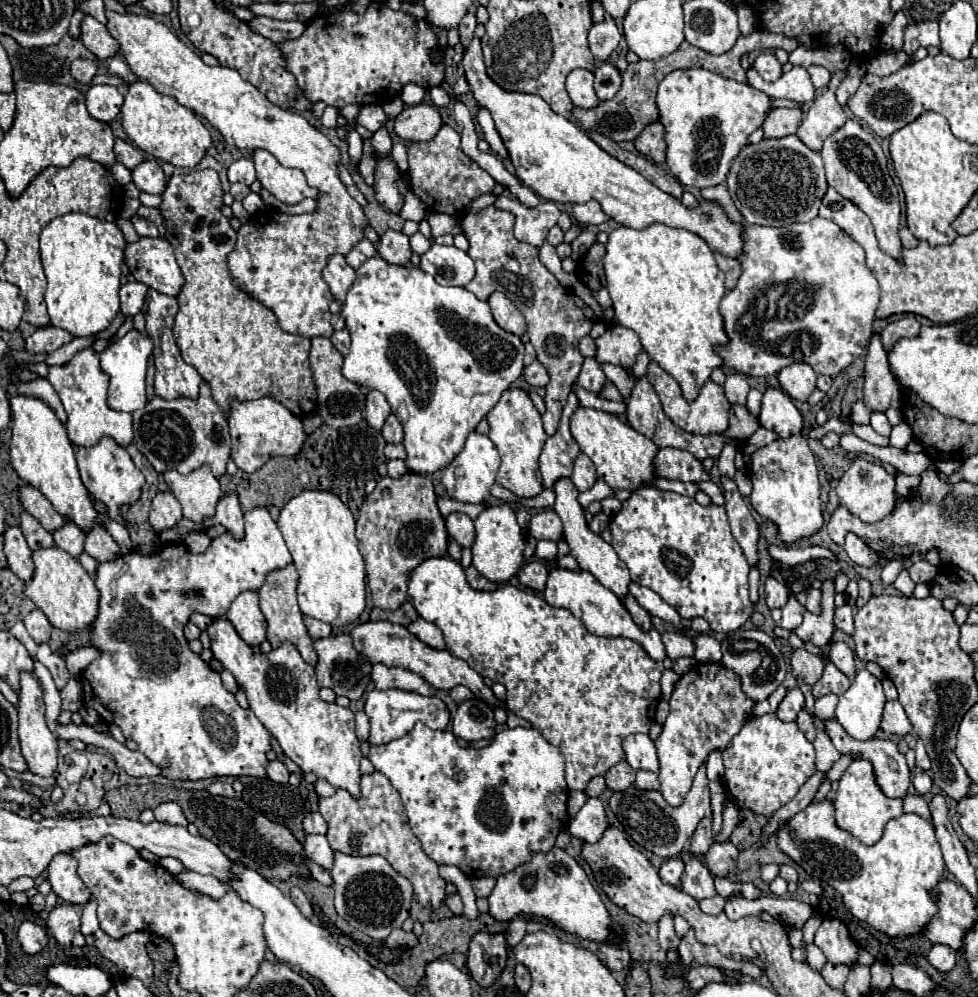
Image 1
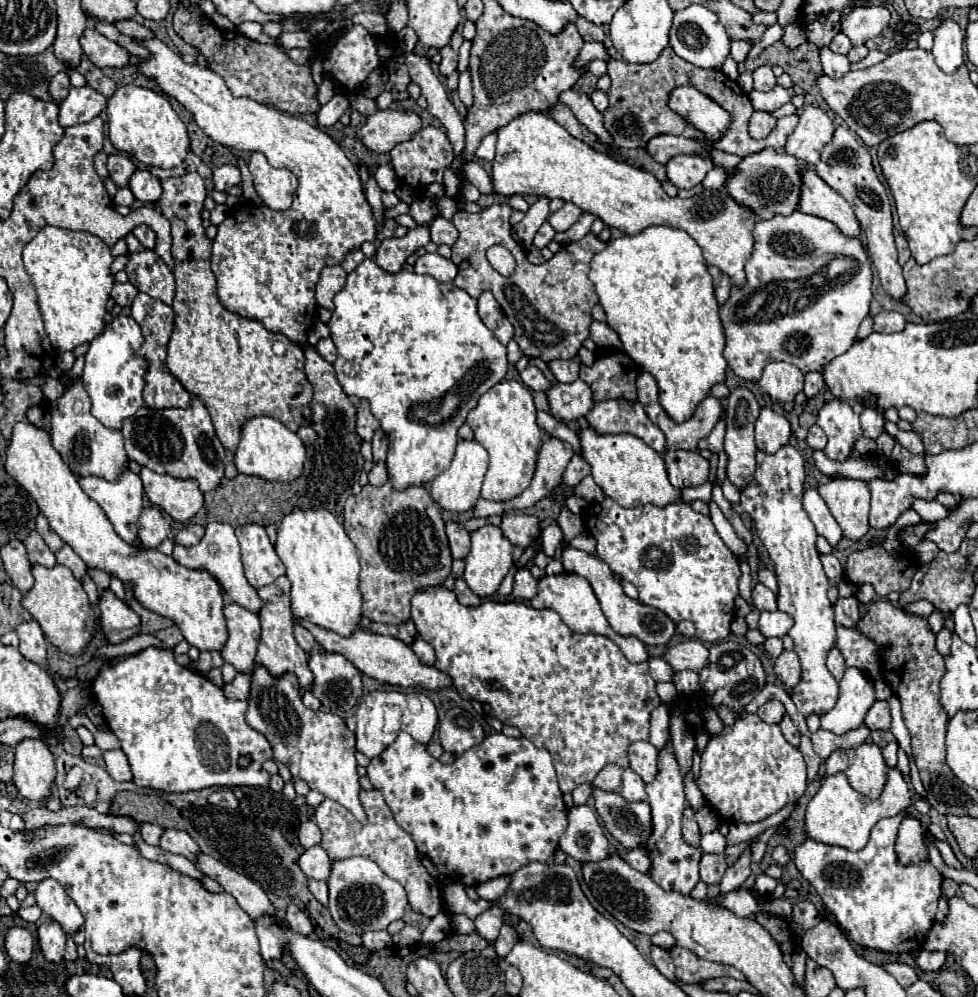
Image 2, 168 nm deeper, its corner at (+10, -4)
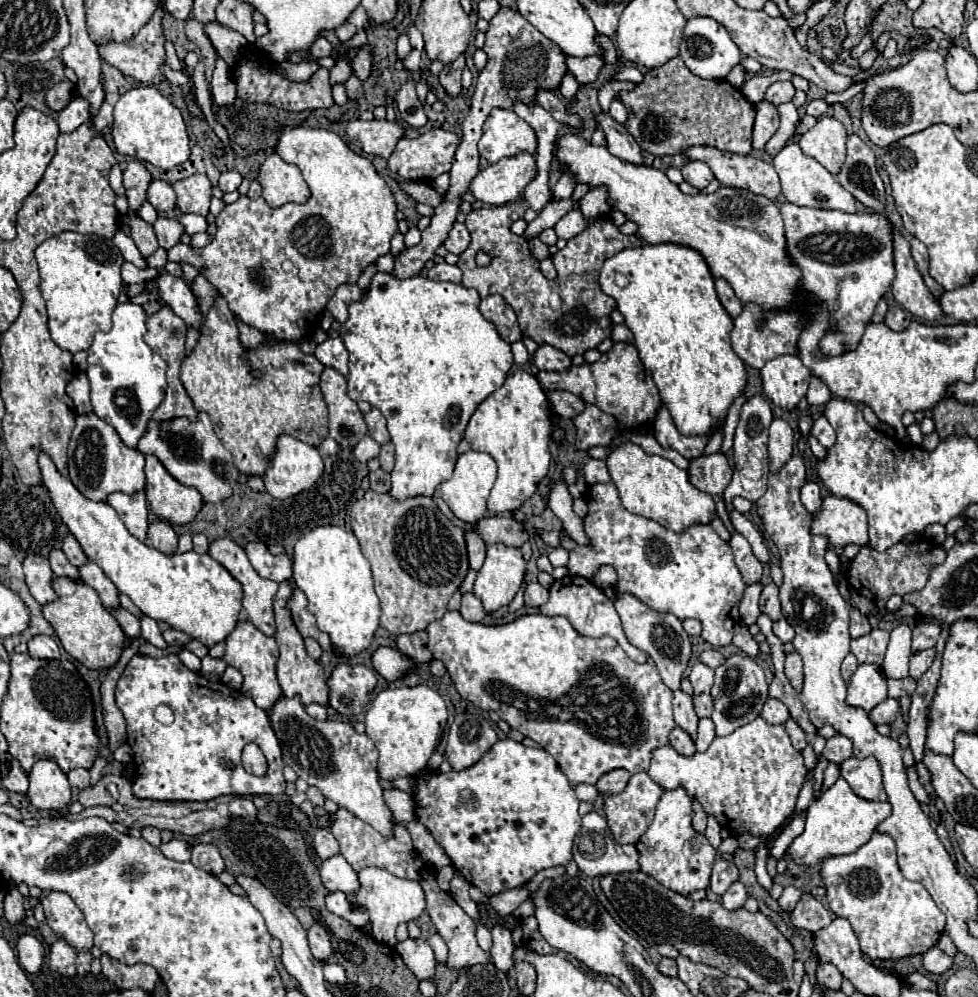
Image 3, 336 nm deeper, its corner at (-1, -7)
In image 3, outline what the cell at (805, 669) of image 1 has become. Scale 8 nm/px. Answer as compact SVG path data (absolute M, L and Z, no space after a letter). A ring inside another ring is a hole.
M792 652L792 654L786 654L786 678L790 680L790 684L794 686L796 692L802 690L802 680L804 680L804 674L802 674L802 658L798 652Z

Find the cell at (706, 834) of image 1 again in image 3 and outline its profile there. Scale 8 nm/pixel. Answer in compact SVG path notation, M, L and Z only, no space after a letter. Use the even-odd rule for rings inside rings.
M694 800L694 802L692 802L692 806L694 806L692 826L694 826L694 830L696 830L696 832L704 834L704 832L706 832L706 812L704 812L704 808L702 808L702 804L700 804L698 800Z

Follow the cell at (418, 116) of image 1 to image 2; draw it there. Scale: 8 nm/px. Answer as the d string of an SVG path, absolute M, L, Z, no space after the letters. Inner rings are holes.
M385 109L367 117L357 129L357 139L375 153L389 153L397 143L409 141L421 129L421 119L415 113Z

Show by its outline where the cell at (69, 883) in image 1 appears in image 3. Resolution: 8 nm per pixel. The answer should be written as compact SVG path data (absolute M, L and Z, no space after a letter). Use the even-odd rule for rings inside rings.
M48 892L42 898L48 926L76 950L92 948L92 930L88 928L84 914L66 892Z

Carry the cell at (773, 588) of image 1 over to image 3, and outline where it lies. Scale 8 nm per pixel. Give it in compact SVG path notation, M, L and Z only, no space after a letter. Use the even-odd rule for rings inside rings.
M766 584L760 596L760 610L764 614L768 614L772 620L780 620L782 618L782 610L780 610L780 600L778 600L778 586L776 584Z

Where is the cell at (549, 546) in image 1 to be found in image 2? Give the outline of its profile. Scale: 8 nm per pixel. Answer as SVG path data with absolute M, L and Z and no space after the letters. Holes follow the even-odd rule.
M515 564L511 567L509 573L505 576L503 582L500 585L498 593L501 596L509 596L512 593L513 581L515 573L518 571L518 568Z

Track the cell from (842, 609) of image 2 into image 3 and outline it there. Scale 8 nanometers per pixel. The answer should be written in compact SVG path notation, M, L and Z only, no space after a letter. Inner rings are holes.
M850 608L850 636L852 638L858 638L858 636L864 636L872 630L868 618L858 610L858 608Z

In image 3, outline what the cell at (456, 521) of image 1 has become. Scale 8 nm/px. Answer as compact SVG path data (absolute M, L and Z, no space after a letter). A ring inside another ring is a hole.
M466 532L466 548L468 548L468 560L470 568L478 570L484 564L486 558L486 544L476 532Z

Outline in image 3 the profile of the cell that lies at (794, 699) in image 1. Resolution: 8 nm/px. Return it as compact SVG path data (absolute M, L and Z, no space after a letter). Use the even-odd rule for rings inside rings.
M768 698L766 700L766 706L762 708L762 714L760 714L768 724L784 724L788 718L790 718L790 712L788 708L780 702L780 700L774 700L774 698Z

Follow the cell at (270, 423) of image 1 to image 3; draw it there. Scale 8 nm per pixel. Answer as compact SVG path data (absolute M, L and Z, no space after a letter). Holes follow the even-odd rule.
M282 434L276 440L276 450L270 456L270 466L266 468L262 480L266 490L274 496L274 498L290 498L302 490L308 490L324 472L324 464L322 464L322 456L318 454L318 450L310 444L304 444L288 434Z

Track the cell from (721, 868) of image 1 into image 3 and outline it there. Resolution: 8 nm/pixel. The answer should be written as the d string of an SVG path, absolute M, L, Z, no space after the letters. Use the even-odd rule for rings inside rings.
M716 860L714 870L712 870L712 882L710 882L710 890L714 894L724 894L732 882L738 880L738 868L734 862L730 860Z

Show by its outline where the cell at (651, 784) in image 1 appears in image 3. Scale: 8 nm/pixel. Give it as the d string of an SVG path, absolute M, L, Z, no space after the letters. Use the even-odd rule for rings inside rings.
M638 772L630 778L630 782L622 794L604 796L608 828L616 842L620 842L620 844L636 844L638 842L638 838L644 834L644 830L650 826L650 822L654 818L654 810L656 810L656 804L660 800L662 792L664 792L664 788L660 788L646 772Z

